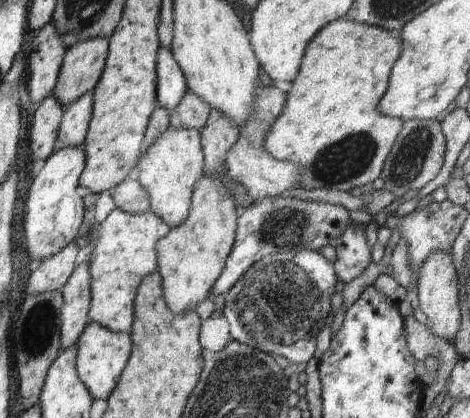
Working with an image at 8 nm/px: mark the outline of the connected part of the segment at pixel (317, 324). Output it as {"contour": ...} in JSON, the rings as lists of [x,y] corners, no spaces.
{"contour":[[[294,249],[290,252],[274,253],[268,256],[263,256],[258,262],[250,265],[246,272],[242,273],[240,280],[234,284],[230,290],[224,293],[224,308],[220,314],[226,318],[229,326],[230,337],[234,341],[238,341],[243,345],[250,344],[265,353],[273,354],[274,356],[286,356],[295,364],[307,363],[310,358],[314,357],[314,350],[316,346],[316,337],[322,328],[330,323],[331,313],[331,298],[332,294],[340,288],[339,281],[336,279],[333,264],[326,260],[320,251],[313,251],[310,249]]]}

